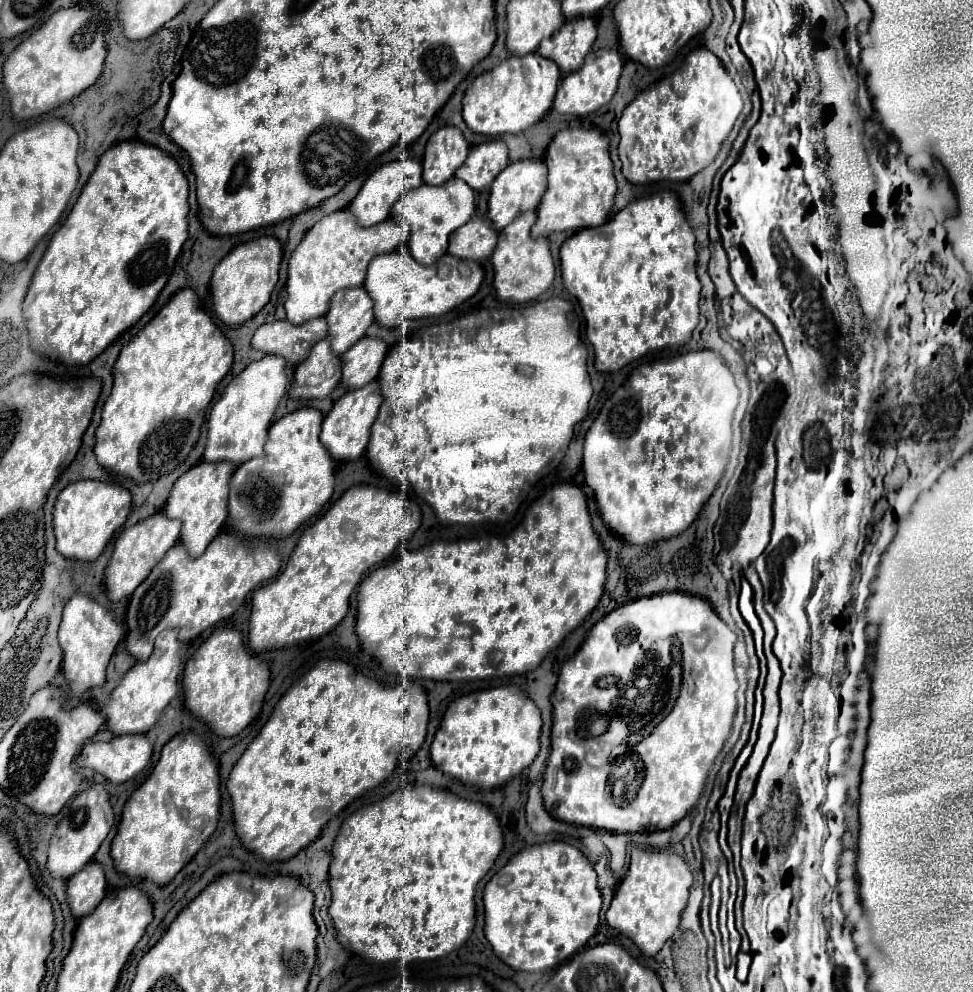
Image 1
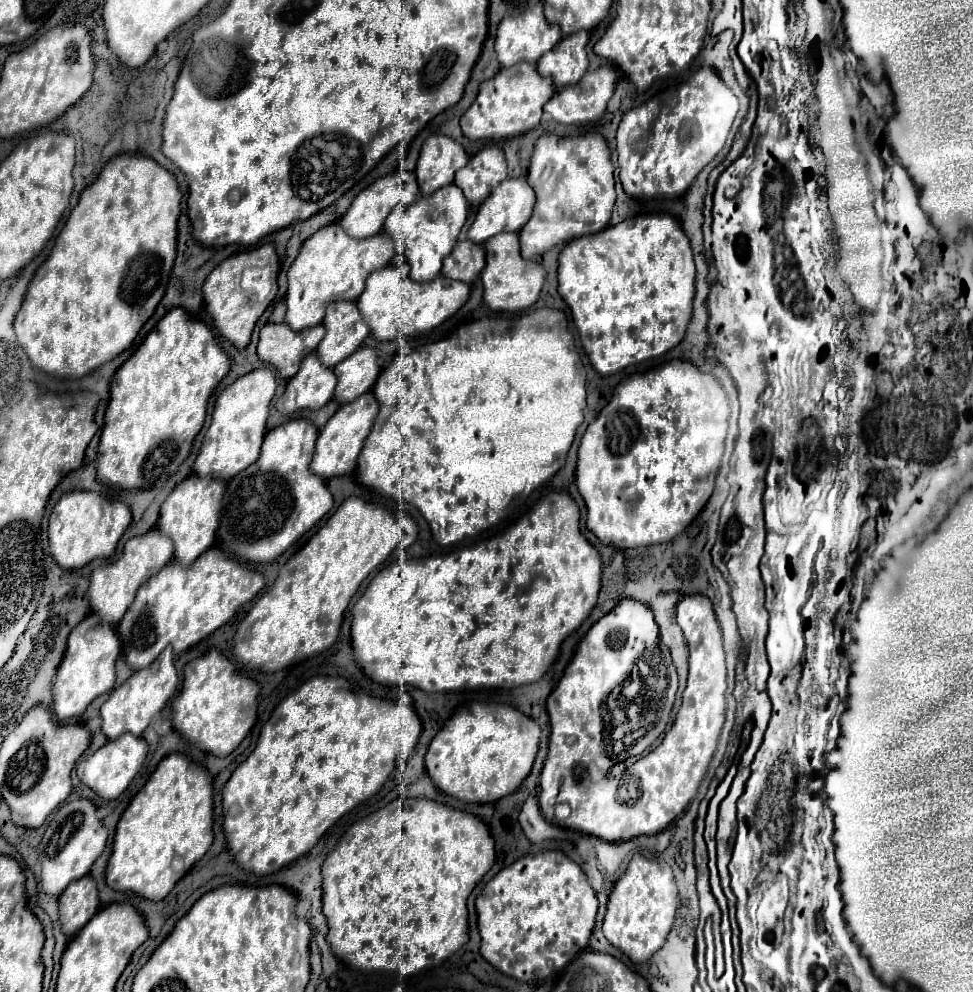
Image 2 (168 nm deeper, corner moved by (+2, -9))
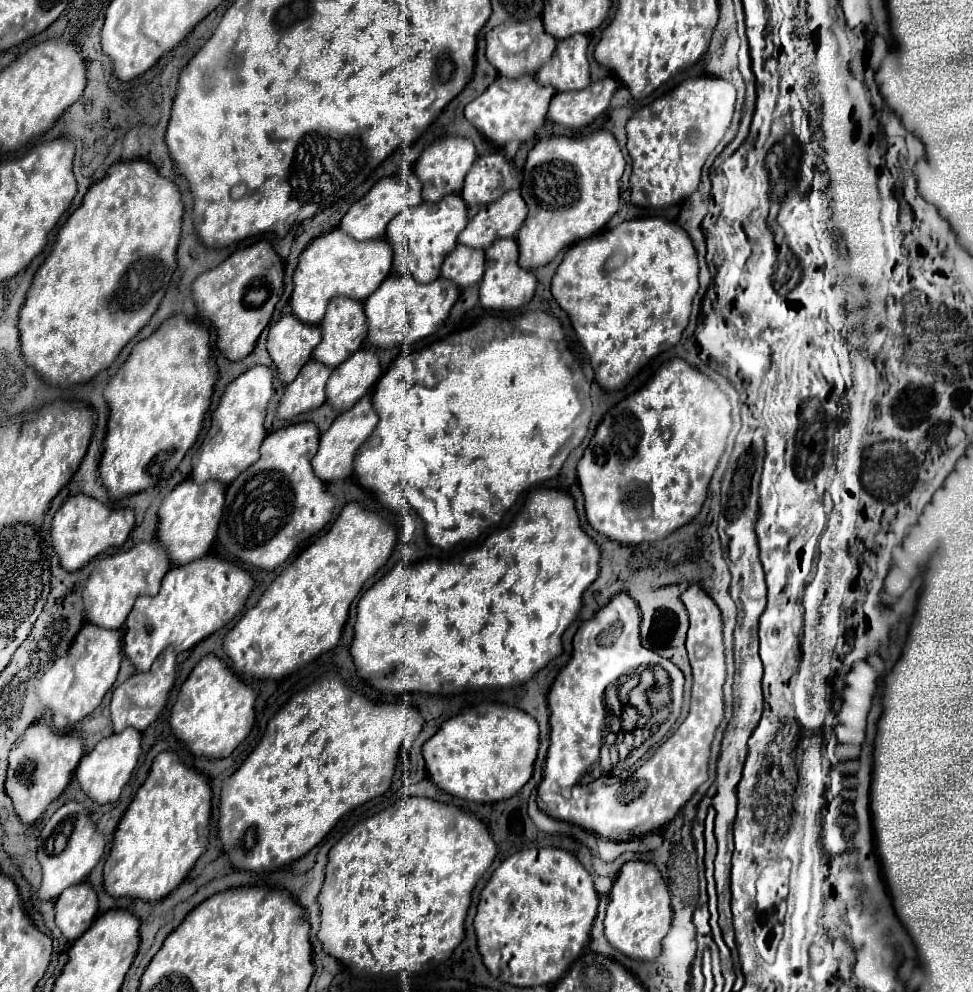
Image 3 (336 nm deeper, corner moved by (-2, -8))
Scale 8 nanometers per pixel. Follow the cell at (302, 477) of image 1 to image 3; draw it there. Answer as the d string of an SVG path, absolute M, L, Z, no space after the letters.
M298 422L270 432L260 446L260 458L228 488L218 540L238 560L262 570L276 570L306 538L318 534L330 520L334 496L314 476L310 460L318 450L320 432L312 422Z

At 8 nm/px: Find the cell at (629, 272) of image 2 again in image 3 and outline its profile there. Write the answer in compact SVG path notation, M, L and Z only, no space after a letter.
M664 218L628 220L570 246L552 278L550 292L570 316L578 342L590 358L598 386L604 390L622 390L650 358L678 344L690 318L692 298L698 292L696 250L676 222Z

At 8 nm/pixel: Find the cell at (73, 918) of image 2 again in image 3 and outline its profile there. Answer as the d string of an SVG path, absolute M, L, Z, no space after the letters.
M88 882L70 886L70 890L62 892L62 896L56 900L56 926L70 942L80 938L92 926L96 914L98 900Z

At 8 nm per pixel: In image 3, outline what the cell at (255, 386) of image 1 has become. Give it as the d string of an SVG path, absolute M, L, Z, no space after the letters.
M252 366L244 374L240 374L234 382L230 382L212 412L210 430L194 454L192 460L192 480L208 482L216 480L222 484L234 482L238 474L242 474L248 466L252 466L260 454L260 444L266 438L264 416L268 400L272 398L272 372L268 366Z

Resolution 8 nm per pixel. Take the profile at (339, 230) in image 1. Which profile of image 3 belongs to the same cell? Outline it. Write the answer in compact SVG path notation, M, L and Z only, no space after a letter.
M332 230L308 244L300 254L298 268L294 272L294 292L290 306L300 322L318 326L324 318L326 306L336 296L352 300L366 300L390 274L392 268L392 246L386 240L364 240L358 242L342 230Z

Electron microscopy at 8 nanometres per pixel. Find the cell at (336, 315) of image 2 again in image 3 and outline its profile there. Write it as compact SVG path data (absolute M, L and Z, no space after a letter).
M332 298L320 330L322 342L312 352L312 358L336 368L350 358L350 354L358 352L366 340L366 316L362 302Z

